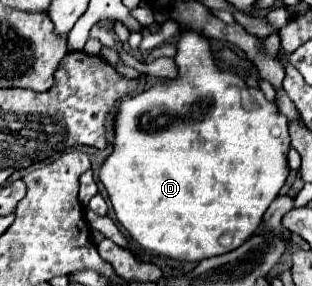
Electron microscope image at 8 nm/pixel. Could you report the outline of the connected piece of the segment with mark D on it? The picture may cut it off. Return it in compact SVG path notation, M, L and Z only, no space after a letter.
M180 25L180 39L176 43L176 49L178 49L176 57L174 57L174 63L178 67L176 79L156 83L156 85L148 87L146 91L142 91L140 95L134 95L134 97L124 99L120 103L120 107L116 111L116 119L114 119L114 149L100 167L100 181L108 191L116 219L124 225L124 229L130 233L130 237L142 249L158 253L158 255L166 255L166 257L176 259L176 261L198 263L202 259L216 257L216 255L222 255L222 253L228 253L228 251L240 247L258 229L264 211L276 199L278 191L282 189L282 185L288 179L288 173L290 173L290 167L288 167L290 137L288 137L288 119L286 119L286 115L278 113L278 107L274 101L268 101L260 89L248 87L244 83L244 79L238 77L236 73L222 71L216 65L210 41L204 33Z

